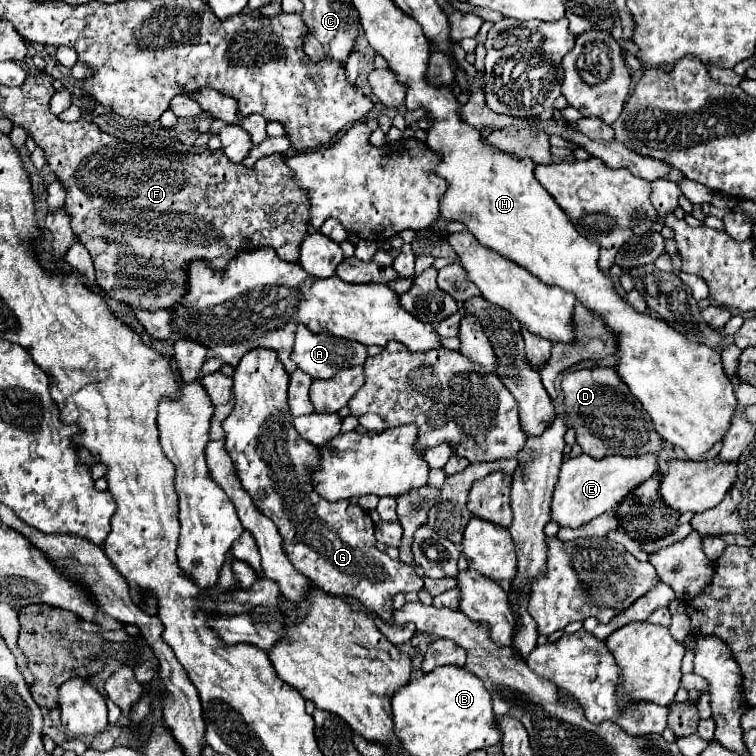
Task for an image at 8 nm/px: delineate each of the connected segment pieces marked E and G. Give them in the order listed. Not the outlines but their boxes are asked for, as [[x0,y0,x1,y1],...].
[[551,454,659,528],[223,348,423,622]]

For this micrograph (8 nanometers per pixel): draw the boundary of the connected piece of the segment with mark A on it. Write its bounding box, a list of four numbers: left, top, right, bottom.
[291,324,367,380]

